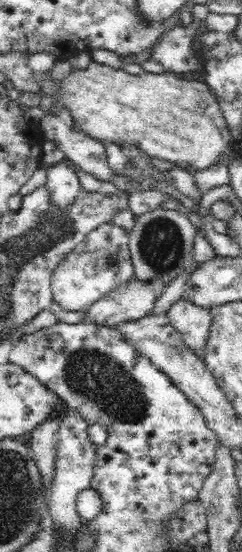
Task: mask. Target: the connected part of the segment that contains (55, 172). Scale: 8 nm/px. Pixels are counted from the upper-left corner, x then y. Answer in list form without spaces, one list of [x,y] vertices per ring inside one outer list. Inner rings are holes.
[[[62,159],[56,164],[47,165],[47,187],[50,188],[52,200],[64,208],[80,192],[79,167],[73,162]]]

